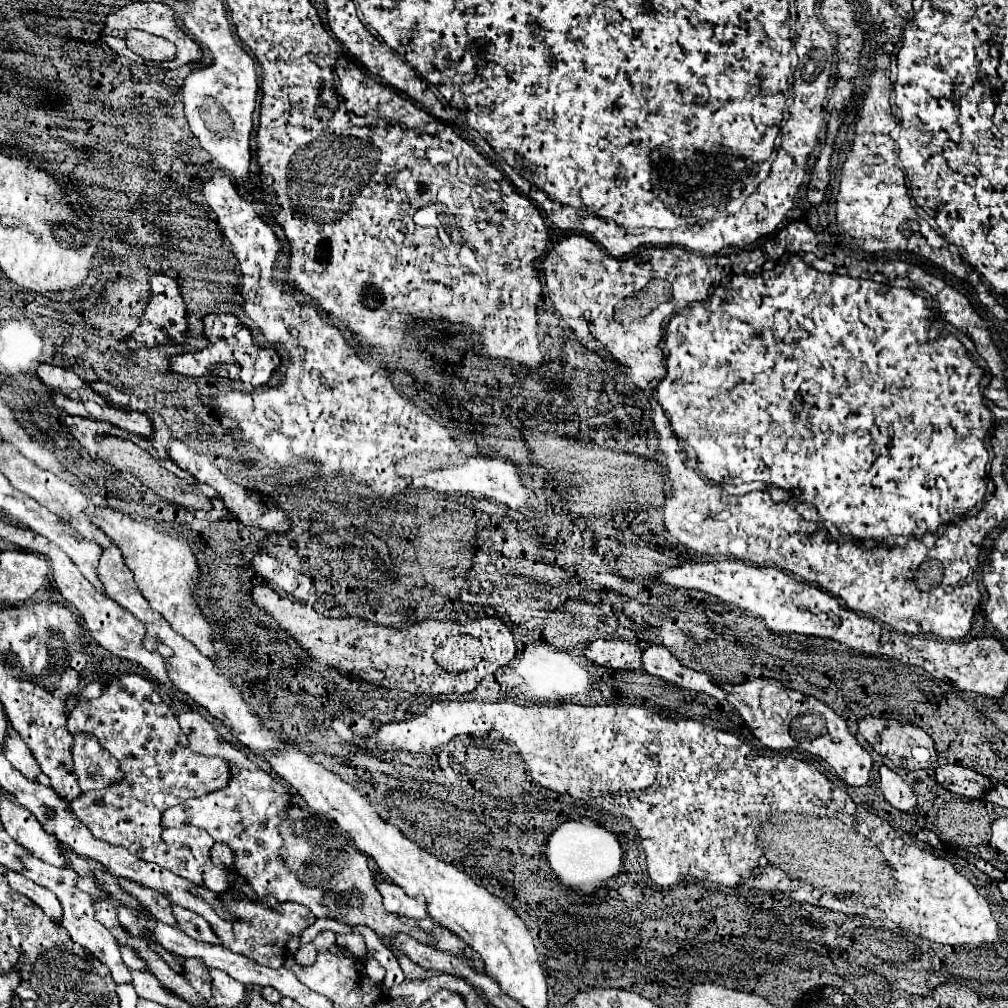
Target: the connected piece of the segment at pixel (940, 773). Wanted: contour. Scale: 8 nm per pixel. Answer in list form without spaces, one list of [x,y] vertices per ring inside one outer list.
[[[958,764],[938,766],[934,770],[934,778],[942,788],[966,798],[982,798],[982,790],[986,790],[986,786],[992,786],[986,776],[976,774]]]

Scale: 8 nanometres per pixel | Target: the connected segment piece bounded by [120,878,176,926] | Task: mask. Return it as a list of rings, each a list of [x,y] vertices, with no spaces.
[[[120,878],[120,886],[132,898],[136,898],[146,910],[150,910],[160,922],[164,922],[168,926],[176,926],[176,920],[174,920],[174,914],[172,914],[172,904],[162,894],[158,894],[154,890],[146,890],[146,888],[142,888],[142,886],[134,884],[132,880],[126,880],[126,878]]]

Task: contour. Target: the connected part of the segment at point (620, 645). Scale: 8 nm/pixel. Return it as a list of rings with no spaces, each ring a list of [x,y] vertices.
[[[594,640],[586,648],[586,656],[606,668],[614,670],[640,670],[642,668],[642,650],[630,642],[612,642],[612,640]]]

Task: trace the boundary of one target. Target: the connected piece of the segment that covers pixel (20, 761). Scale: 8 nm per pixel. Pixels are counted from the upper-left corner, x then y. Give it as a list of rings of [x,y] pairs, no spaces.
[[[8,728],[8,734],[2,742],[2,752],[8,758],[8,762],[12,762],[12,766],[22,772],[22,776],[26,776],[28,780],[36,782],[36,776],[42,772],[38,768],[38,762],[34,760],[30,748],[26,746],[26,742],[22,740],[22,736],[18,732],[14,732],[12,728]]]

